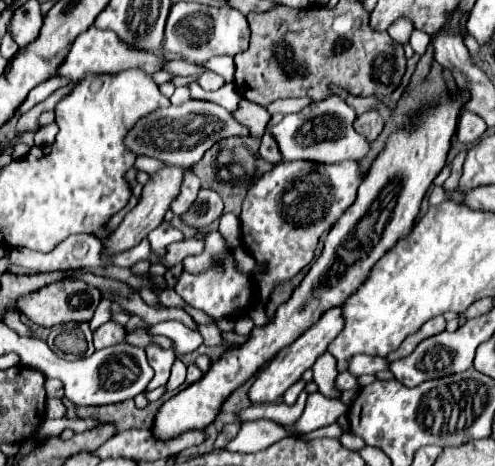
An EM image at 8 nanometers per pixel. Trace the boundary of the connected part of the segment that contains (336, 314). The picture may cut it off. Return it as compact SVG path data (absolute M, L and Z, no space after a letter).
M342 305L340 307L332 307L328 311L324 311L324 315L310 327L306 329L292 345L284 347L274 359L272 363L262 371L262 375L254 381L254 385L250 387L250 401L252 403L272 403L272 401L278 401L278 397L284 395L284 391L294 385L300 375L310 369L314 365L314 361L326 351L326 347L330 345L332 339L338 337L338 333L344 329L344 311L342 311Z

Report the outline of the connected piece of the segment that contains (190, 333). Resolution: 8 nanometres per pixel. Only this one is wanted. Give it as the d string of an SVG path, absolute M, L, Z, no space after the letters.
M168 320L148 328L152 335L164 335L173 341L173 349L176 353L185 355L196 350L203 338L197 330L192 330L182 322Z

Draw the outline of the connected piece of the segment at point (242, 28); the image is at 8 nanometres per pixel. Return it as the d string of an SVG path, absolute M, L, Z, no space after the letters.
M174 3L166 23L164 47L180 53L190 63L202 63L216 55L236 55L248 49L250 29L246 17L232 7L208 7L200 3Z

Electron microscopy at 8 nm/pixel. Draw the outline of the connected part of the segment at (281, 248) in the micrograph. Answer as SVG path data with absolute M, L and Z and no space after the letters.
M282 161L264 173L250 189L242 205L242 247L258 261L266 263L266 271L254 277L256 293L262 303L280 281L292 279L314 259L320 235L328 231L338 217L356 199L362 173L356 161L336 165L318 165L312 161Z

